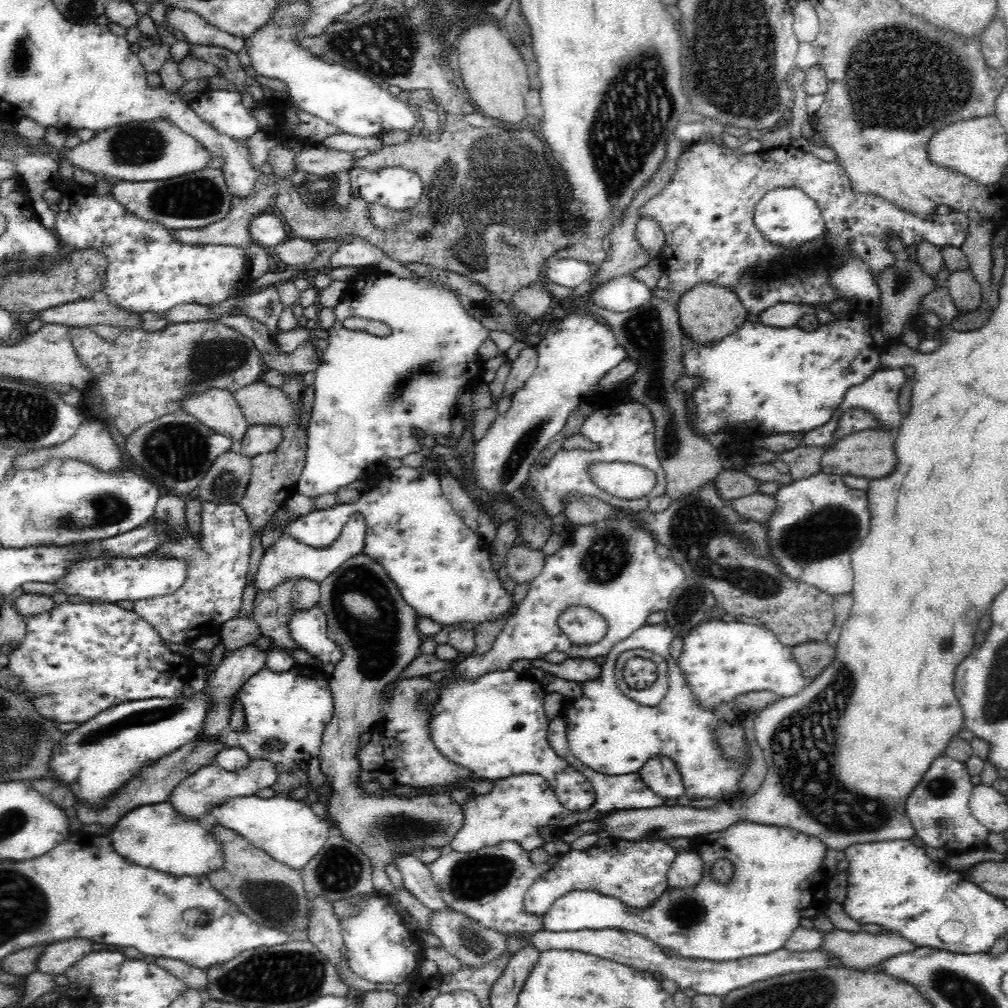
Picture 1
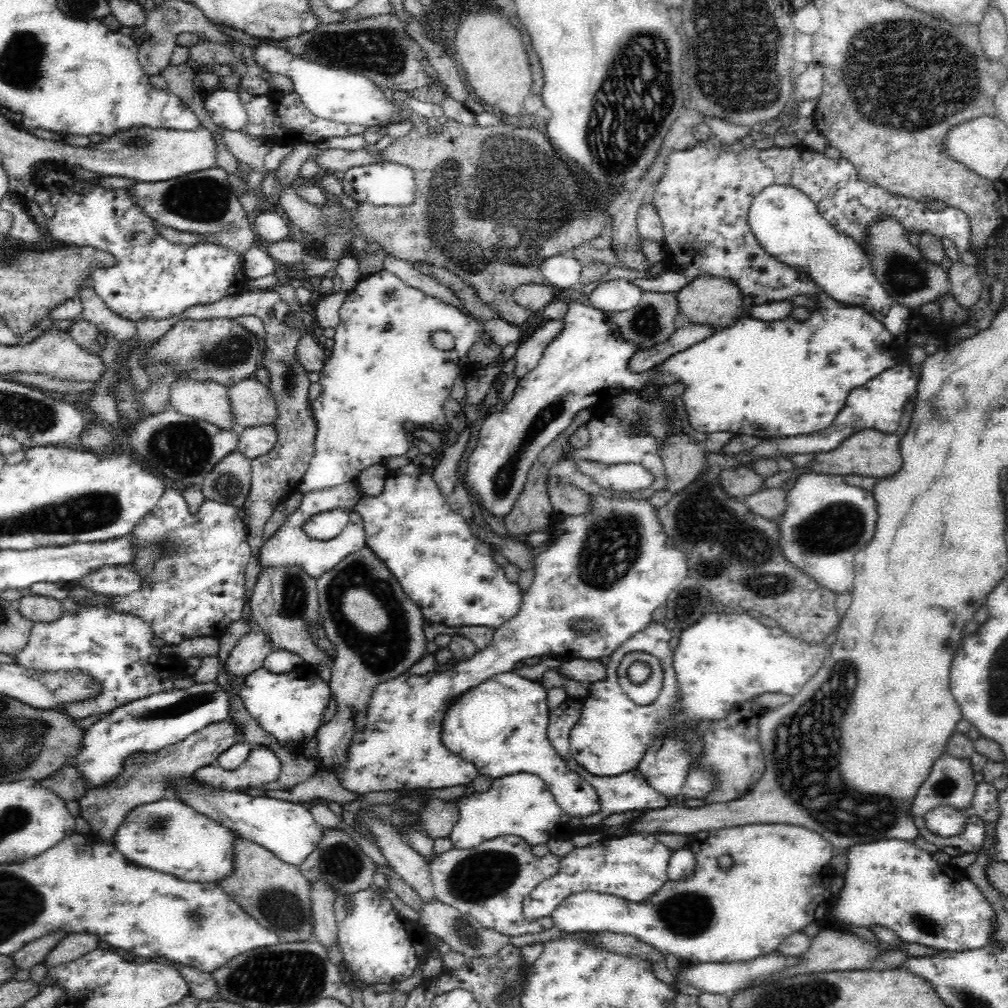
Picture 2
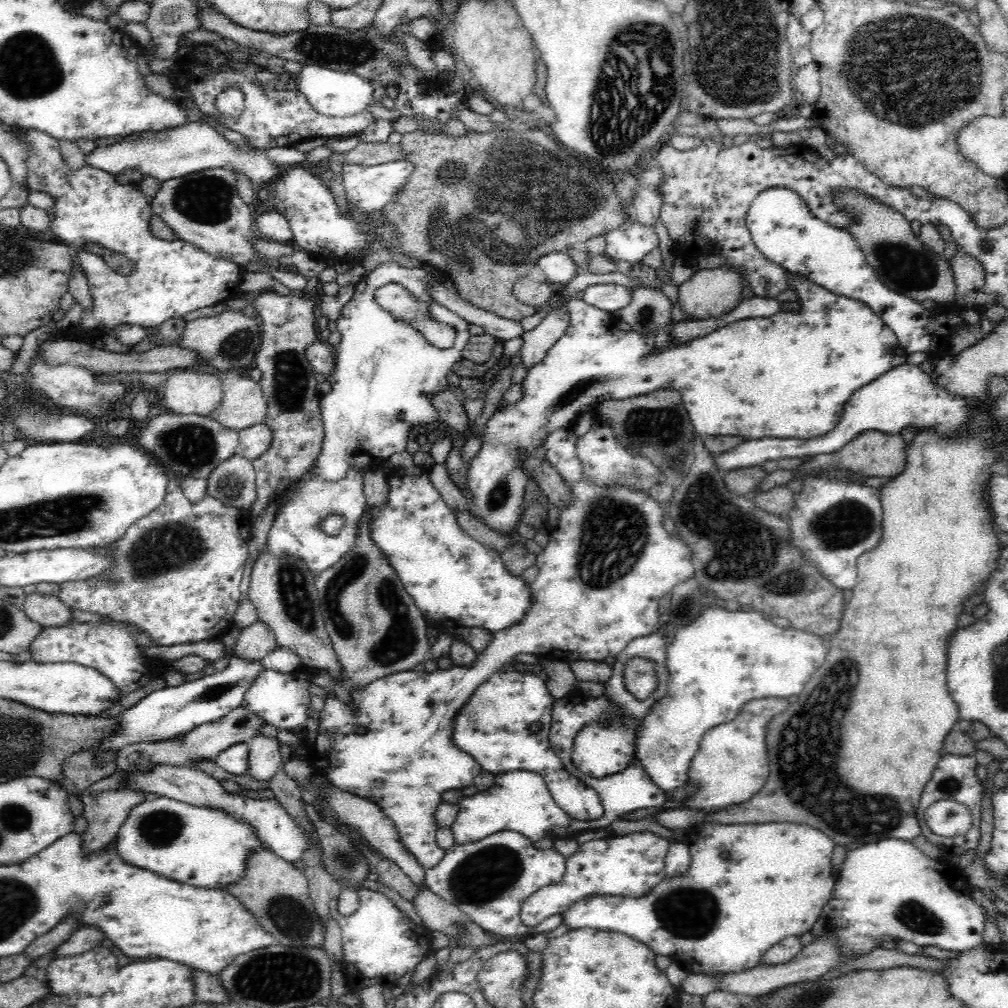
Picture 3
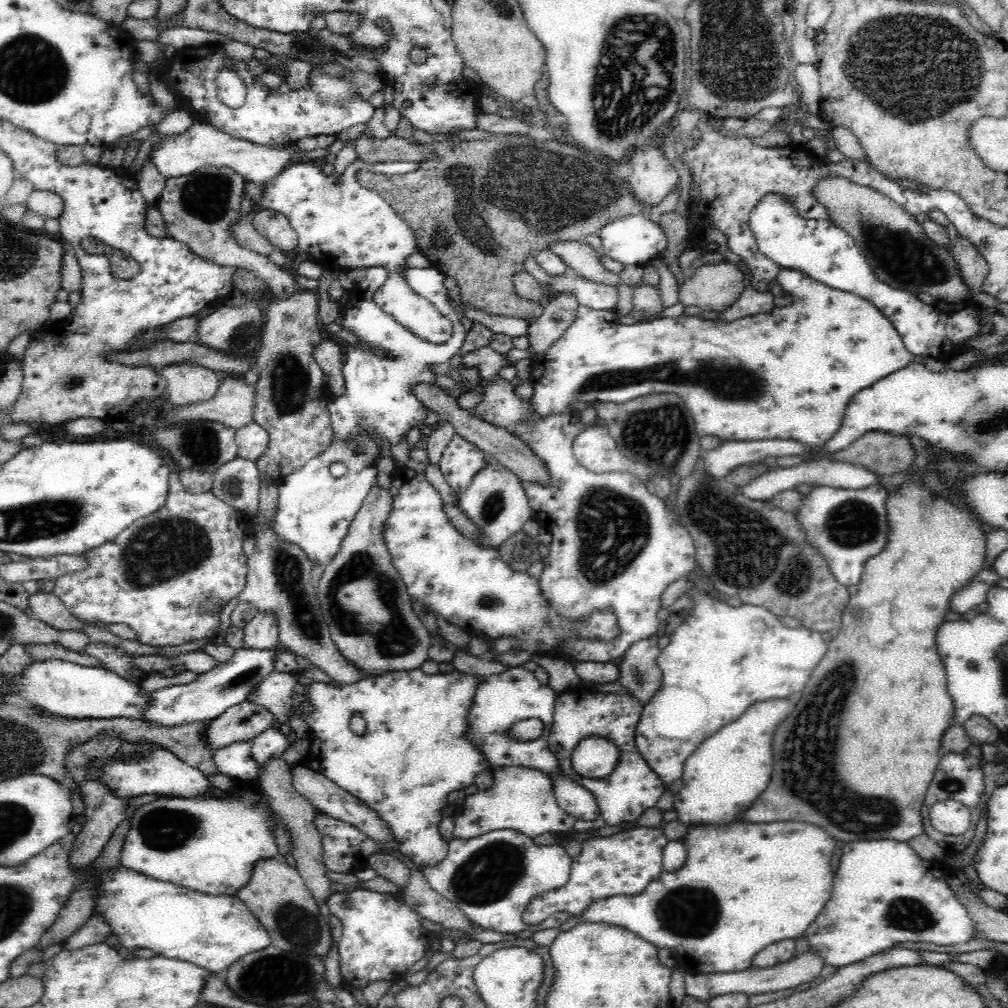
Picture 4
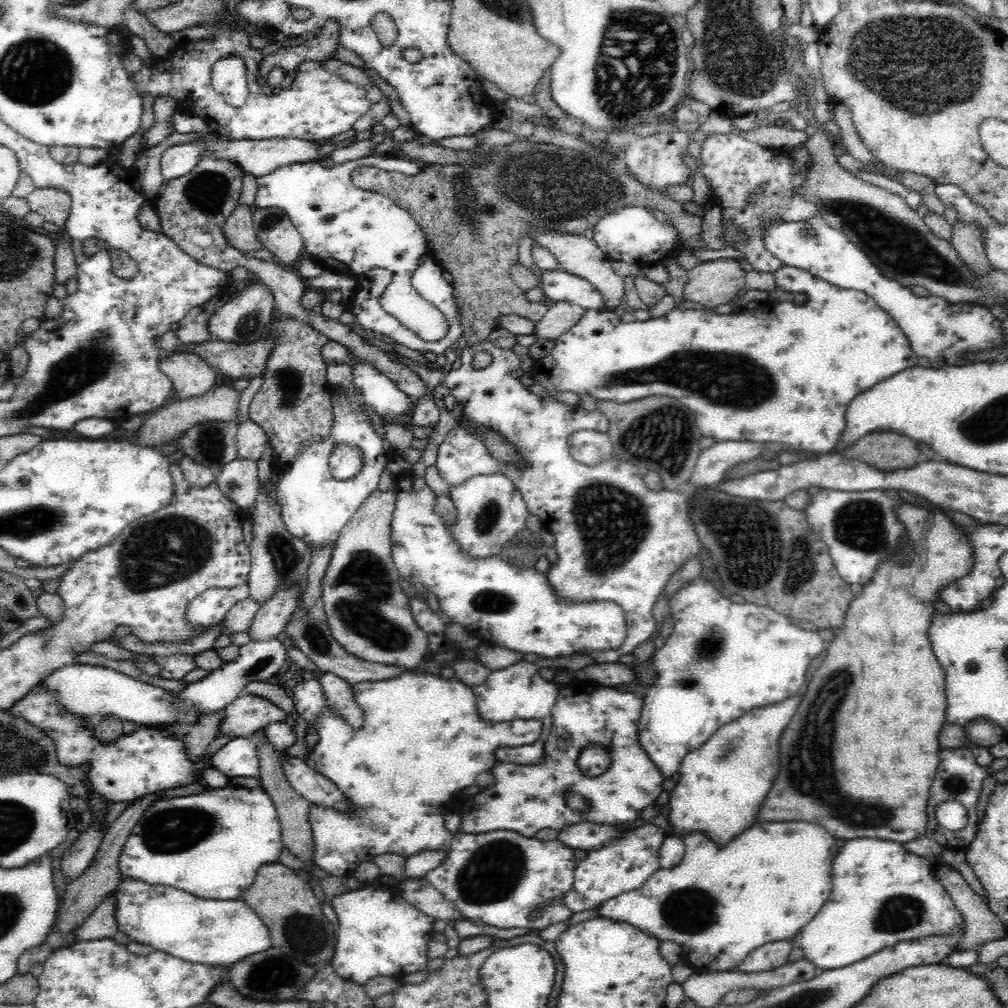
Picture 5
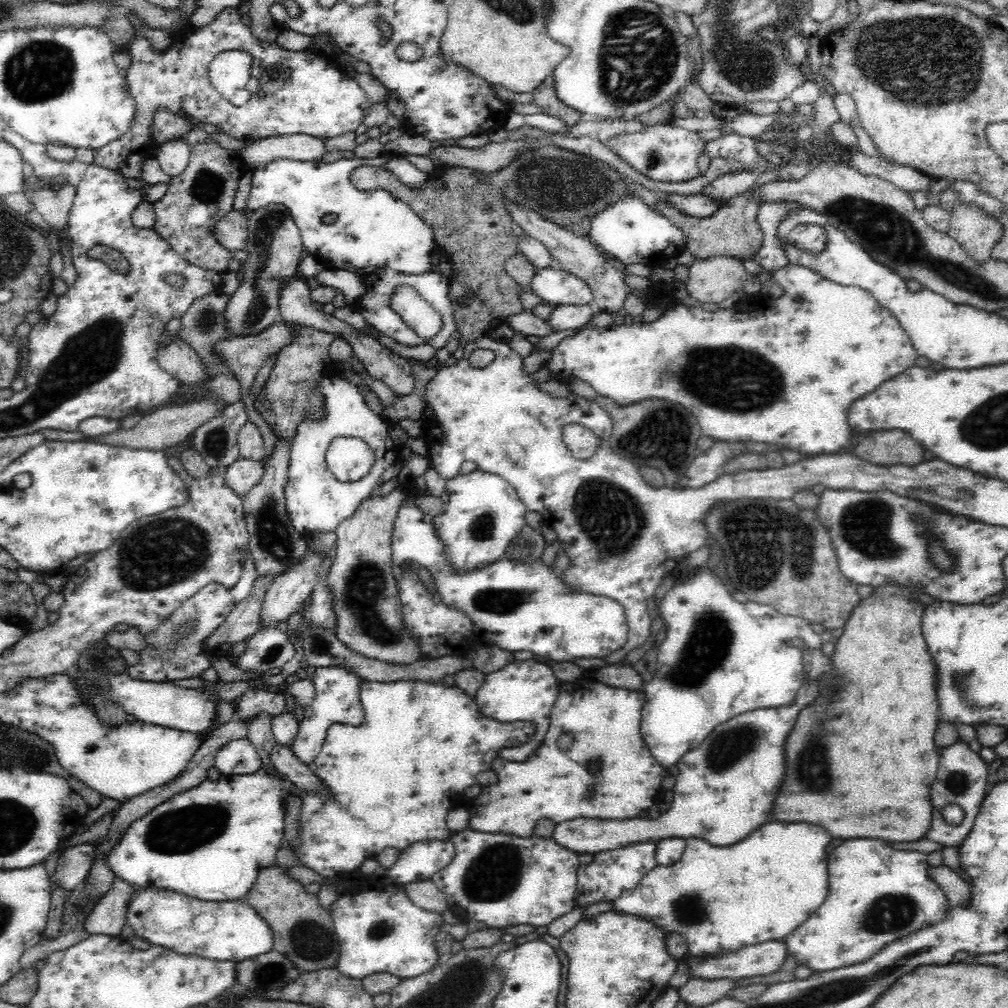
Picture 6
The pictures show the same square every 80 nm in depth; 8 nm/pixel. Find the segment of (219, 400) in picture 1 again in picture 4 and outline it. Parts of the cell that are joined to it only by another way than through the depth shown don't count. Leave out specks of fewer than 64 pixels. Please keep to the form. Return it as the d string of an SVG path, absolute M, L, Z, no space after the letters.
M192 362L167 365L162 374L167 382L168 400L174 408L212 400L220 386L220 375Z

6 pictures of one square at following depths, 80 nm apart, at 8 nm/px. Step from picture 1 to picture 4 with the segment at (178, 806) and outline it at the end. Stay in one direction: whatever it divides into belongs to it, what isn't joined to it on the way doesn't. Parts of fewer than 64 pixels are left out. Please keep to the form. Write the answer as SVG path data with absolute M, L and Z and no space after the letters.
M272 727L262 731L251 741L251 758L256 762L259 770L264 770L270 758L284 755L284 751L291 744L292 738L286 738L279 729Z

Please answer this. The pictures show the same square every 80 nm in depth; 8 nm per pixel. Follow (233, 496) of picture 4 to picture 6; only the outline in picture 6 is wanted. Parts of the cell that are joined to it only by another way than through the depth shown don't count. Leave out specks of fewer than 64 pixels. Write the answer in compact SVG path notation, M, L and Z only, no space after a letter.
M239 459L226 468L224 485L230 487L240 499L262 478L263 463L257 460Z

